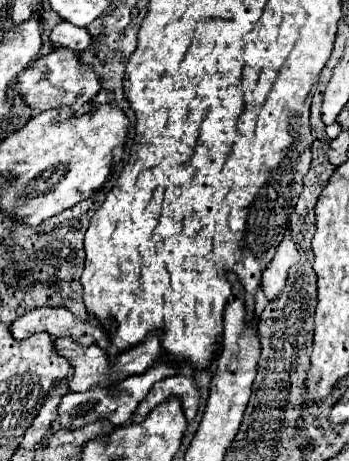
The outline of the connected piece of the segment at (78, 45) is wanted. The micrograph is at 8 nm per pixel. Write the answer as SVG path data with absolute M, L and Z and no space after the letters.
M59 22L51 32L53 48L69 48L73 52L83 52L91 44L91 36L85 28L73 26L69 22Z

